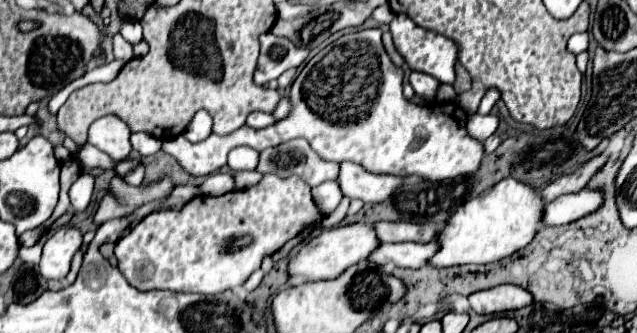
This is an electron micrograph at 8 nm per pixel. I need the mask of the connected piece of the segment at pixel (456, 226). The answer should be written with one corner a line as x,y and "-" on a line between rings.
512,177
502,179
492,189
466,201
450,215
434,237
438,251
428,265
446,269
456,265
486,265
510,257
518,249
526,247
538,233
544,205
546,203
540,199
540,191

